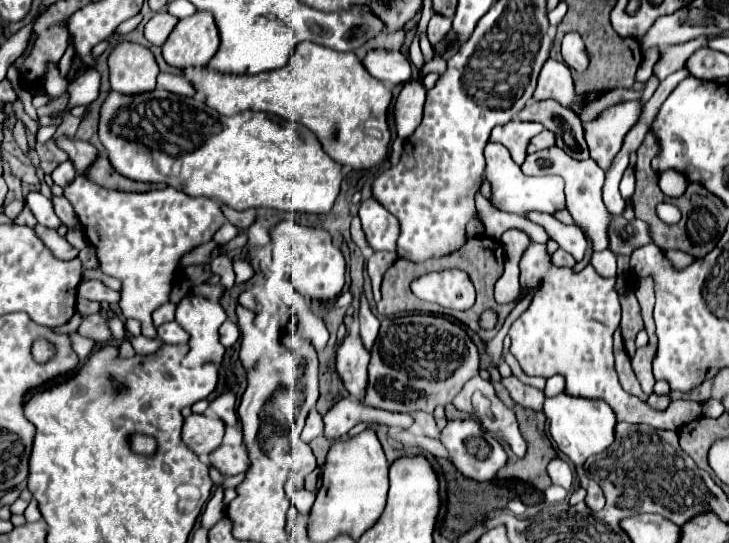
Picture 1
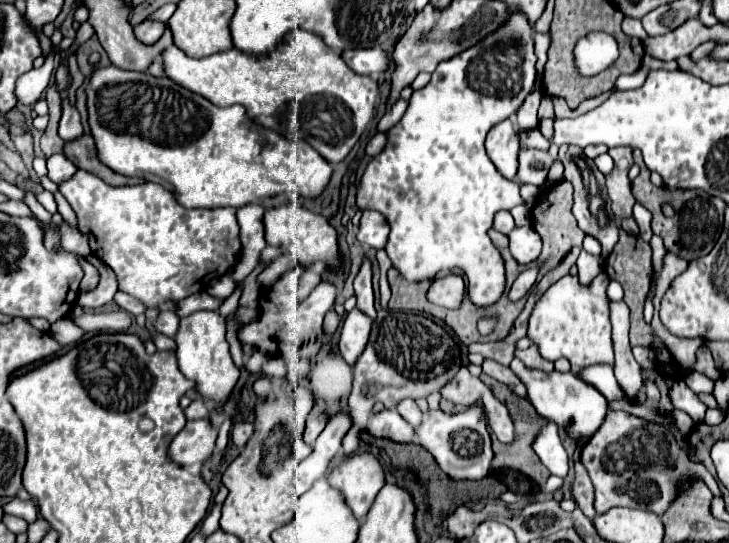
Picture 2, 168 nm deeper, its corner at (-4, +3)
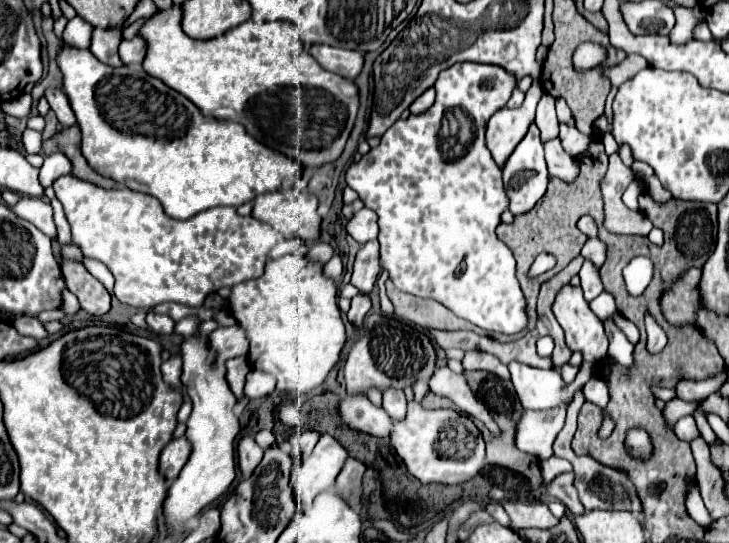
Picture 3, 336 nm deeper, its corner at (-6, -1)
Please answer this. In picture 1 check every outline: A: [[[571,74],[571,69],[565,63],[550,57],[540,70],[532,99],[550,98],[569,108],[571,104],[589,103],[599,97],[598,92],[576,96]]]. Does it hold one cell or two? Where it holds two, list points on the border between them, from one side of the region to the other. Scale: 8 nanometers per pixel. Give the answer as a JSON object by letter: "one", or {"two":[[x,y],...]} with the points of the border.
{"A":"one"}

